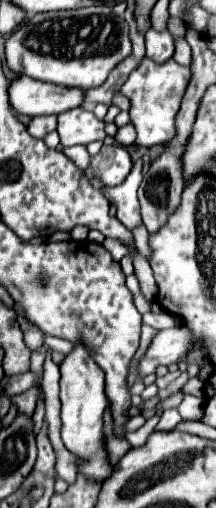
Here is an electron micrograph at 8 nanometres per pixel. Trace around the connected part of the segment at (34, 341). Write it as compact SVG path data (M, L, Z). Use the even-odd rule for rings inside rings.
M32 323L31 327L30 330L24 332L24 341L31 351L35 351L41 347L41 344L43 344L44 333Z

